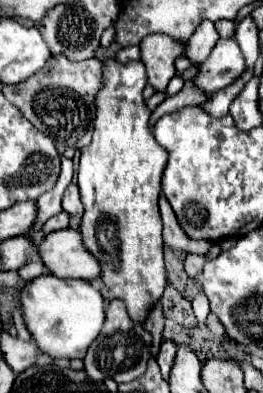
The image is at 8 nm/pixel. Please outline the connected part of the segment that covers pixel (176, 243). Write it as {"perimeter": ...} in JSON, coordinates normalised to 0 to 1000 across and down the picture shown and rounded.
{"perimeter":[[[620,494],[605,499],[605,534],[612,534],[612,555],[620,555],[620,616],[635,626],[650,626],[658,636],[681,636],[681,641],[741,641],[741,646],[787,646],[795,641],[810,616],[719,611],[719,601],[703,601],[703,590],[673,570],[665,539]]]}

